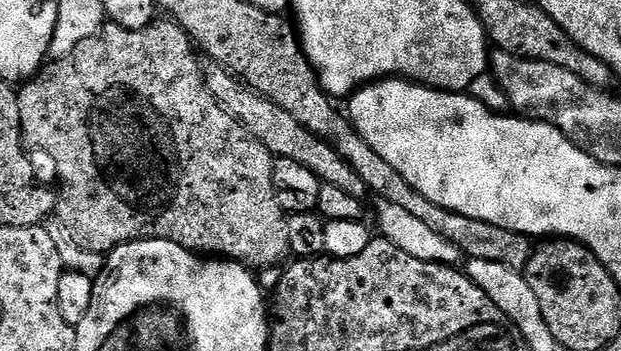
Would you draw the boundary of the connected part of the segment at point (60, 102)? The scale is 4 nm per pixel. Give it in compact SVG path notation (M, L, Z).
M160 19L147 25L142 31L130 31L106 23L90 39L78 43L70 55L57 61L49 60L34 77L19 86L18 111L20 112L20 135L25 146L41 149L56 164L56 173L64 186L58 189L55 212L60 213L60 221L65 225L67 236L78 247L86 251L105 255L131 241L173 241L183 249L189 249L197 255L207 255L212 259L237 261L253 271L263 271L279 266L283 257L289 256L286 239L287 216L282 207L278 207L278 195L274 195L273 156L269 149L262 147L238 119L230 119L222 107L206 91L204 76L200 71L202 61L194 48L192 38L180 25L171 19Z

